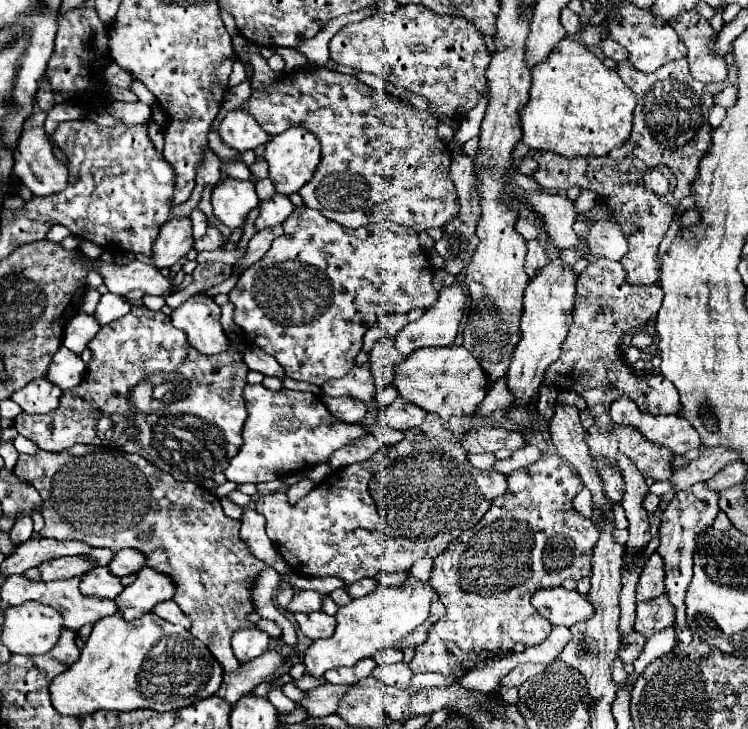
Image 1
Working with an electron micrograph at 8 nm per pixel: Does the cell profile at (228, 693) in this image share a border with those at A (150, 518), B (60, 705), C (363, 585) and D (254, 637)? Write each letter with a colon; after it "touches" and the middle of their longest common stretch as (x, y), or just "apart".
A: touches (233, 670)
B: touches (220, 684)
C: apart
D: touches (254, 658)

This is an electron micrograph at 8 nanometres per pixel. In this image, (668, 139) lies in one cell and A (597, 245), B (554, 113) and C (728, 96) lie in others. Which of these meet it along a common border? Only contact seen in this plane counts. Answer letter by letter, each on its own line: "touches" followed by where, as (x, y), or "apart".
A: touches (623, 236)
B: touches (614, 148)
C: touches (714, 94)

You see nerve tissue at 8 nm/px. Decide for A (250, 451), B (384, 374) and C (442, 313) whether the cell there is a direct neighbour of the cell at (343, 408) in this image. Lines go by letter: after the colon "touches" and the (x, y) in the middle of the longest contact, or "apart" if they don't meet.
A: touches (333, 414)
B: apart
C: apart

